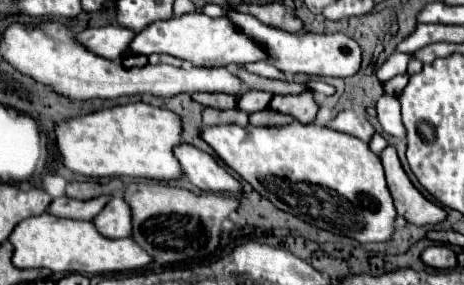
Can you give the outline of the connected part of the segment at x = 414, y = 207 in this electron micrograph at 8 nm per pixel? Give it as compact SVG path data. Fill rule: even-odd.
M387 146L381 154L381 164L385 168L387 176L387 188L393 196L395 210L399 216L403 216L407 222L425 226L425 224L437 224L445 220L445 210L433 202L429 202L407 178L397 152L393 146Z

